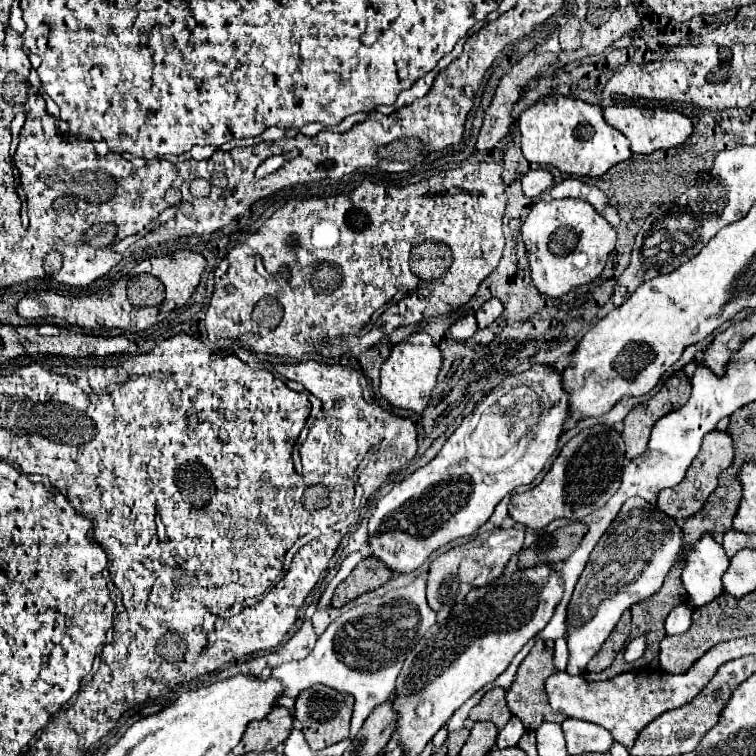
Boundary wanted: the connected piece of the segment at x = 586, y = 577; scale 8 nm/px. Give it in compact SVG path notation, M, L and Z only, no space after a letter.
M630 498L618 512L616 520L610 524L608 532L600 538L600 544L592 550L592 556L574 588L572 602L568 606L568 650L570 660L566 672L572 676L584 674L588 660L600 650L600 646L606 642L614 626L618 624L624 610L628 610L632 604L652 596L666 578L668 570L676 562L676 558L682 552L682 532L676 520L668 518L664 512L660 512L656 506L648 504L642 498Z

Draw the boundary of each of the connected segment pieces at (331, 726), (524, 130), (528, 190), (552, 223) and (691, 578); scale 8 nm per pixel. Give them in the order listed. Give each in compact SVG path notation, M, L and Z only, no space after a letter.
M312 686L310 690L300 692L300 696L296 698L294 718L302 724L302 732L312 750L322 750L326 746L332 746L348 738L352 706L354 706L354 698L350 694L340 694L328 686Z
M570 96L540 98L534 106L520 114L518 128L522 134L522 154L526 160L556 166L560 172L572 176L598 178L614 164L632 156L628 140L624 140L624 134L616 132L616 128L606 124L600 106L586 104Z
M534 170L522 178L522 190L530 198L540 196L548 188L552 188L552 184L554 184L554 176L548 170Z
M576 198L540 200L534 204L522 226L522 236L532 268L532 282L550 298L564 296L598 278L616 246L616 230L586 200Z
M708 534L688 552L682 582L688 590L692 606L704 606L724 594L722 574L728 568L728 556L720 544Z

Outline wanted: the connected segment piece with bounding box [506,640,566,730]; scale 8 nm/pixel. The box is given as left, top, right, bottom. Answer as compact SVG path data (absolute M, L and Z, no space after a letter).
M536 642L538 646L530 650L530 654L524 658L524 664L520 664L520 672L514 680L514 684L510 686L508 694L506 694L506 702L508 702L508 708L514 716L518 716L524 724L526 730L538 730L540 724L544 722L556 722L556 724L562 724L566 720L566 714L562 712L554 712L548 704L548 698L546 698L546 692L544 692L544 682L548 676L552 676L558 668L554 666L552 662L552 656L554 656L554 650L552 648L544 648L544 642Z

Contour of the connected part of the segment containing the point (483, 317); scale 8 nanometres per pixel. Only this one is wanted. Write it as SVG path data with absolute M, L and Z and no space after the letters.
M492 298L492 300L484 302L484 304L480 306L480 310L476 312L478 328L486 328L486 326L490 326L490 324L502 314L502 310L504 310L504 306L502 306L502 302L500 302L498 298Z

